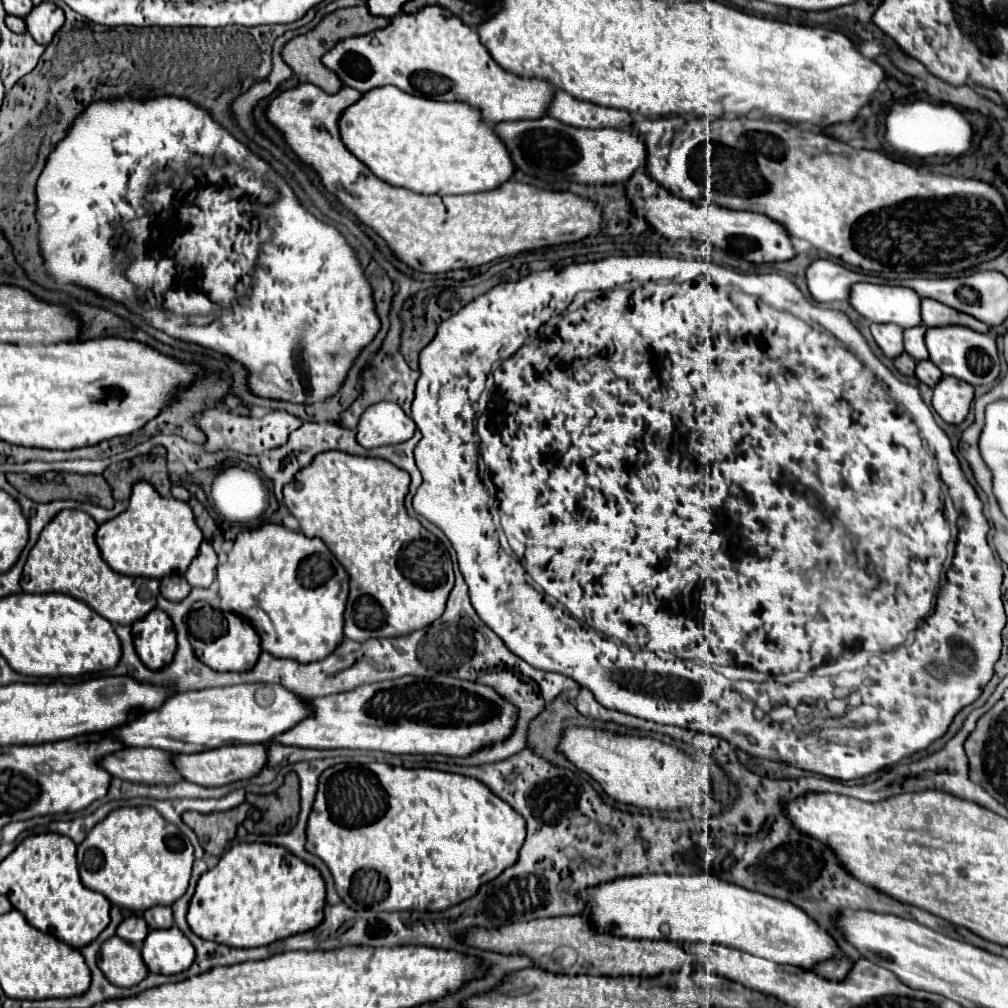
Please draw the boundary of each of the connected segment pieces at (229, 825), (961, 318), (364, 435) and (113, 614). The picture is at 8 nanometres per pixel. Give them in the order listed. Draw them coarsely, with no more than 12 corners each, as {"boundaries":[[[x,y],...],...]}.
{"boundaries":[[[250,804],[210,814],[184,812],[206,854],[222,856]],[[922,300],[926,326],[966,326],[982,334],[988,326],[942,302]],[[394,402],[370,406],[358,424],[364,448],[406,442],[416,430]],[[60,512],[32,548],[22,590],[62,592],[112,624],[156,608],[160,582],[114,572],[98,524]]]}

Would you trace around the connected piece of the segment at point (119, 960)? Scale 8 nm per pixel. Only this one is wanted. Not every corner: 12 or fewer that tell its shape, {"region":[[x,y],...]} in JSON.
{"region":[[118,936],[102,944],[98,968],[112,984],[148,976],[140,950]]}

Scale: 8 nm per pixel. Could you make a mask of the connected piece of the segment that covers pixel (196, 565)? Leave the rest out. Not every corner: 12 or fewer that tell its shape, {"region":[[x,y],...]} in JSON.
{"region":[[208,542],[186,572],[188,584],[210,588],[218,556]]}

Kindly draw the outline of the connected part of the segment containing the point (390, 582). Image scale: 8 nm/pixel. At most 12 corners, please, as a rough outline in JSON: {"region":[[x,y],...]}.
{"region":[[318,454],[284,486],[350,574],[344,634],[442,616],[448,552],[406,514],[410,474]]}

